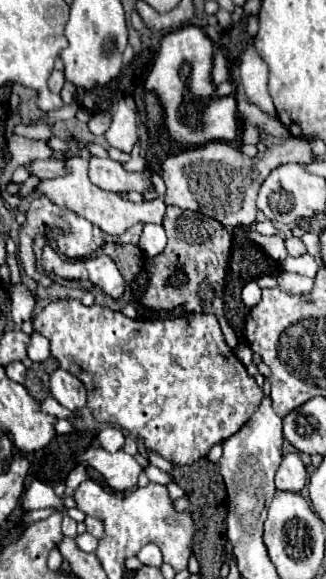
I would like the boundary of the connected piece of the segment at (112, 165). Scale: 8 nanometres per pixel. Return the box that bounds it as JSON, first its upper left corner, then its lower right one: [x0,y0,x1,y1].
[89,158,149,194]

